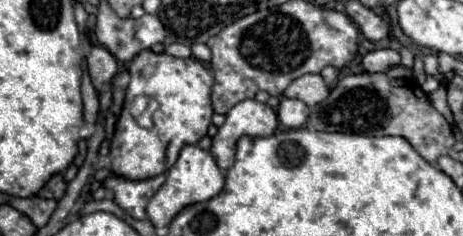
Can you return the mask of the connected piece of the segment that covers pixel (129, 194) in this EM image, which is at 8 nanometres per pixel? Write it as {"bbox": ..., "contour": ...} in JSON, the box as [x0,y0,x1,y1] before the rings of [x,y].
{"bbox":[105,175,165,219],"contour":[[[111,175],[105,181],[105,187],[113,189],[115,193],[115,203],[125,209],[135,219],[145,219],[145,207],[153,193],[165,183],[165,175],[157,175],[153,179],[143,179],[143,181],[129,181]]]}

